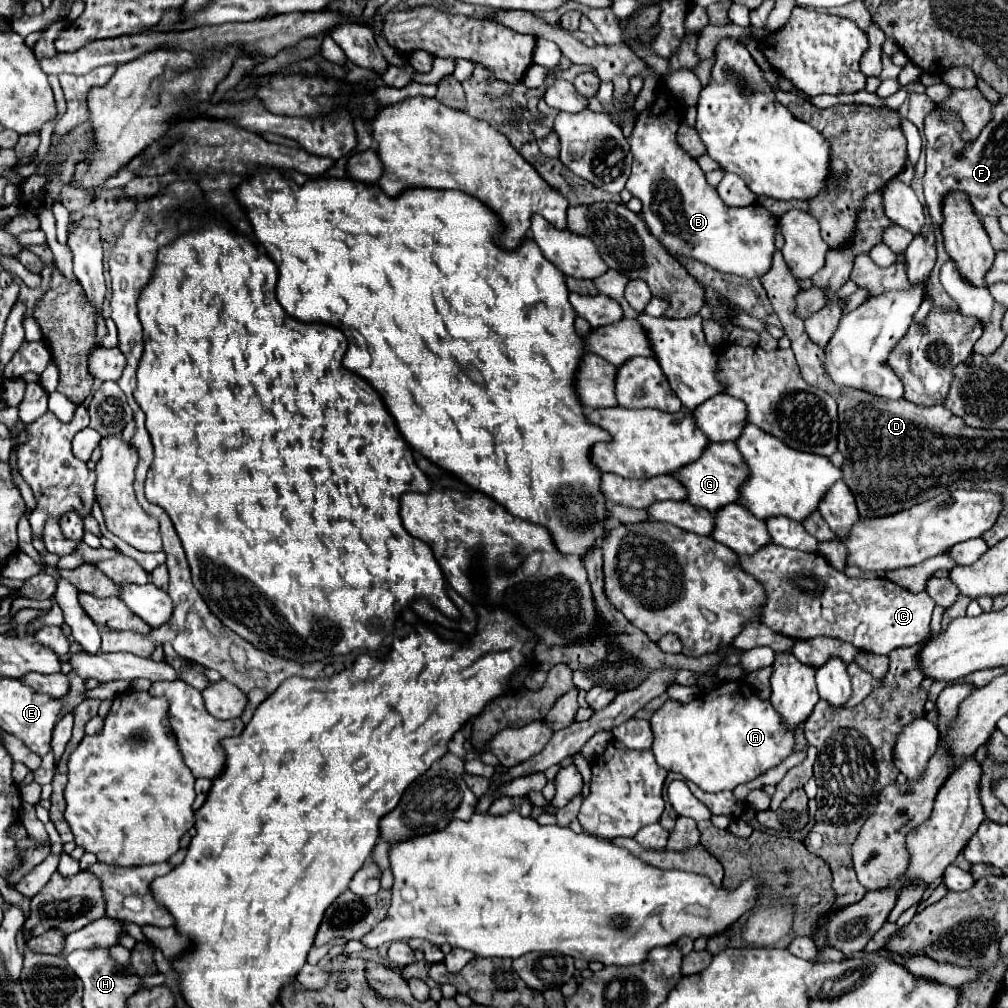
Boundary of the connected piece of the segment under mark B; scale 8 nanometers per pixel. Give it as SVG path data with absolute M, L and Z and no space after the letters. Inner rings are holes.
M657 92L655 102L637 114L629 136L633 170L627 190L643 202L645 224L671 254L695 258L725 274L759 278L771 268L777 218L761 204L743 208L723 204L717 190L707 184L697 160L677 144L681 114L683 106L667 92Z

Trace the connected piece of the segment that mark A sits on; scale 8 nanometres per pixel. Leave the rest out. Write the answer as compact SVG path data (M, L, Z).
M719 686L709 694L701 694L689 704L667 700L651 718L655 732L653 754L665 770L679 772L705 792L733 790L749 782L769 768L781 764L795 746L795 734L785 730L775 708L751 694L731 692Z

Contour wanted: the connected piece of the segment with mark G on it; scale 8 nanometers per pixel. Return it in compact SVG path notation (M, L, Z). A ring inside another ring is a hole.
M711 442L695 464L677 470L673 476L677 476L677 480L687 488L689 492L687 502L699 508L707 508L709 512L717 512L727 504L739 502L741 496L739 486L741 480L745 480L745 460L741 460L741 452L737 452L733 442L723 442L723 444Z

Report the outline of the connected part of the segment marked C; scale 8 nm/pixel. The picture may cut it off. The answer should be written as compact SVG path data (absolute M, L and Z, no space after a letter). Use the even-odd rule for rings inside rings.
M767 544L765 548L761 548L751 556L739 556L739 566L745 568L745 572L753 574L767 590L767 604L761 612L761 622L771 630L791 636L795 640L831 636L857 646L861 652L887 656L895 648L913 646L921 642L931 632L929 622L931 622L931 612L935 608L935 602L929 598L927 592L913 594L885 578L877 578L877 580L849 578L843 572L835 570L829 562L825 564L825 558L817 552L807 554L799 550L789 550L777 544Z

